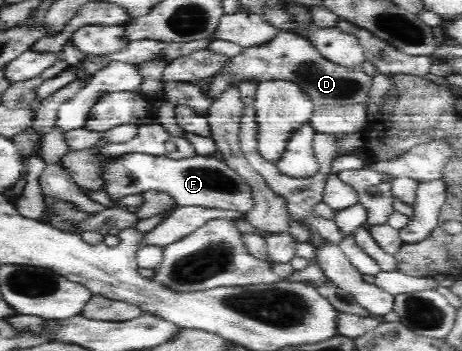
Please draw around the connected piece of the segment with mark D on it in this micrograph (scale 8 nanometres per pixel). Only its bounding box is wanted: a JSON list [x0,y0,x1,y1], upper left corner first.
[210,30,372,110]

